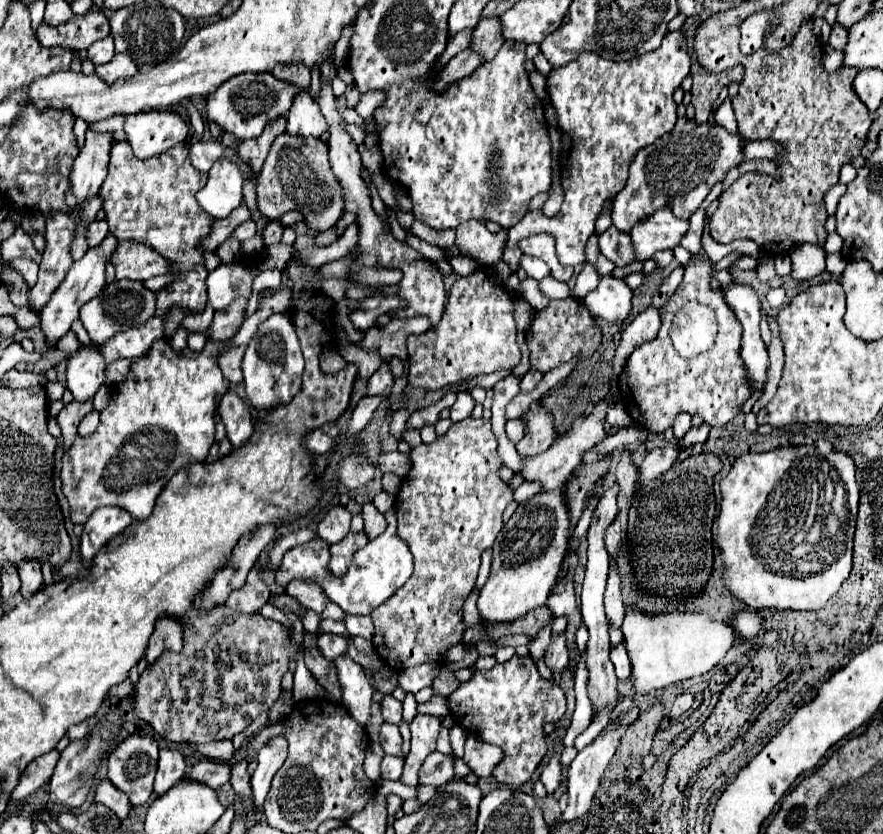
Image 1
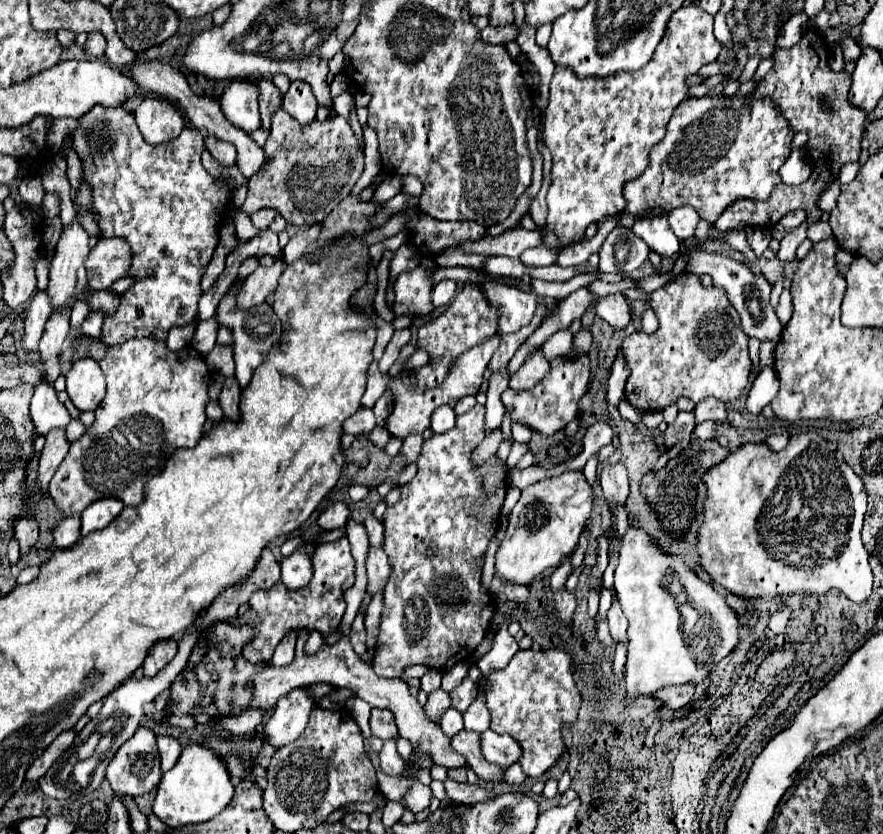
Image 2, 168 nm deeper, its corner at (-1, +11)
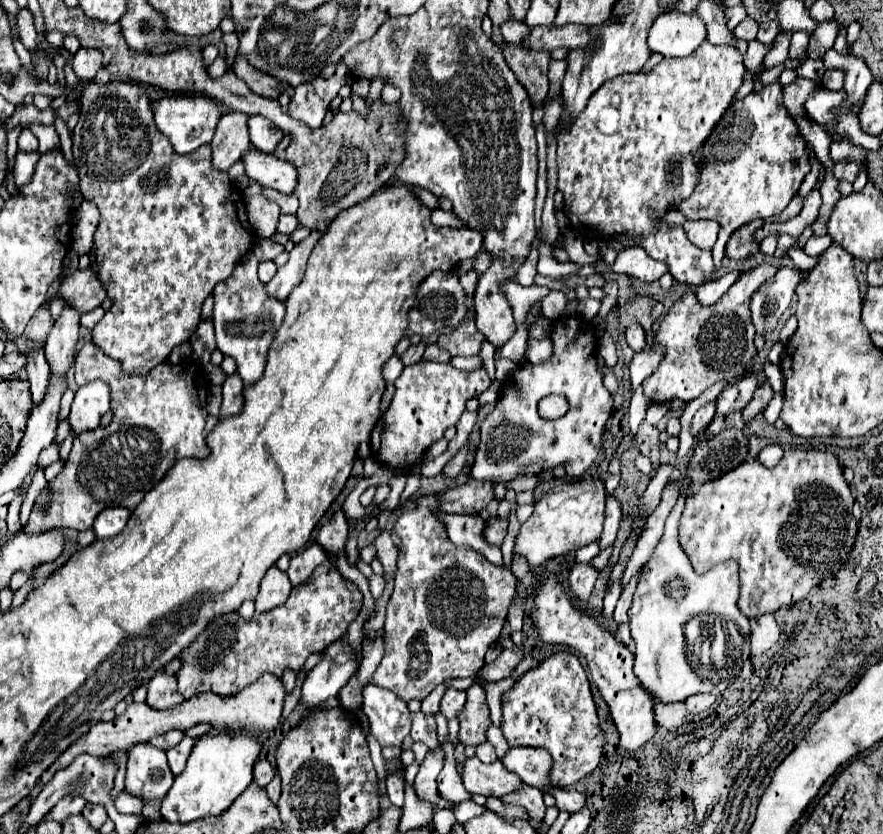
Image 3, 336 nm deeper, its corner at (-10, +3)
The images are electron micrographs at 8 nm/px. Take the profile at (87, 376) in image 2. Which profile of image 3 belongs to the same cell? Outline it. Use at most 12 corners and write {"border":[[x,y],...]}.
{"border":[[104,381],[82,385],[72,401],[70,427],[96,429],[110,411]]}

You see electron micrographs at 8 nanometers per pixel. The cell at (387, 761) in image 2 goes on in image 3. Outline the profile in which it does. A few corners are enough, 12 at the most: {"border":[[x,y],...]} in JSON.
{"border":[[404,773],[388,775],[386,791],[392,805],[404,803]]}

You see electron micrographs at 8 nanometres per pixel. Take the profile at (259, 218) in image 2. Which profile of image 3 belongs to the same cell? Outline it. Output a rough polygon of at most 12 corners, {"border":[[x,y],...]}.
{"border":[[282,215],[278,219],[278,233],[292,235],[298,227],[294,215]]}

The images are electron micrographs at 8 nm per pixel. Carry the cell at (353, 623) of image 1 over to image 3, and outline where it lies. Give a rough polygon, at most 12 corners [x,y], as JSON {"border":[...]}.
{"border":[[336,559],[284,605],[210,623],[180,653],[186,699],[298,671],[342,639],[360,589]]}

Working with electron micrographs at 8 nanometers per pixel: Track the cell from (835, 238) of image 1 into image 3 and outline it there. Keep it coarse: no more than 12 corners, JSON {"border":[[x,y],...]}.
{"border":[[812,235],[804,245],[806,255],[818,257],[832,243],[830,235]]}

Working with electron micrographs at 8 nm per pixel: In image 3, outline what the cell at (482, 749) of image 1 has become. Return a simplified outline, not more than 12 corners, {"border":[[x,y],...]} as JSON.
{"border":[[512,747],[500,761],[524,783],[550,785],[544,749]]}

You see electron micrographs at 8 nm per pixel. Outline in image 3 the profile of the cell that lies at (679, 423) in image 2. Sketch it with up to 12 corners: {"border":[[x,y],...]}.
{"border":[[714,403],[700,407],[692,419],[690,433],[696,437],[710,425]]}

